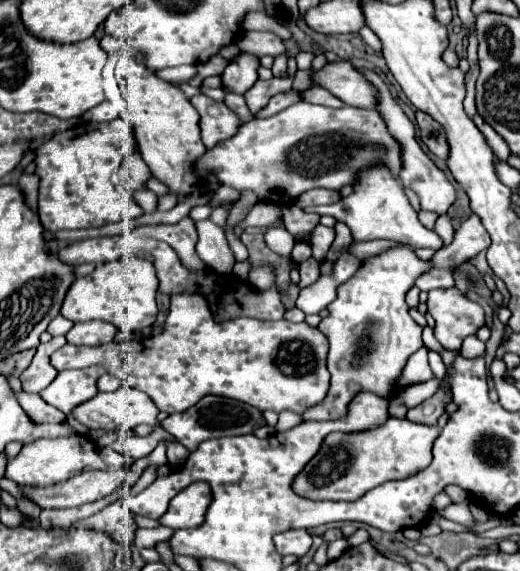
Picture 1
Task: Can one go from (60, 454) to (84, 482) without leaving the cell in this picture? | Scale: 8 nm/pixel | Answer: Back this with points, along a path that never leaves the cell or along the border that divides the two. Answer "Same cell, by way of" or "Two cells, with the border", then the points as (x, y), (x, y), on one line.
Two cells, with the border (22, 487), (51, 487), (75, 477), (78, 473), (100, 471), (100, 469), (106, 468)

